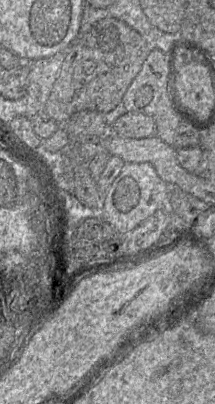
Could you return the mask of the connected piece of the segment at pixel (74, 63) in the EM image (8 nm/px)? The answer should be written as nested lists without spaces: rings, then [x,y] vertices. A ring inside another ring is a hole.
[[[114,17],[101,19],[87,33],[82,35],[78,33],[77,39],[68,47],[67,55],[54,82],[44,112],[59,124],[64,124],[72,115],[80,111],[97,111],[103,114],[111,112],[121,103],[149,52],[144,36],[124,21]]]

